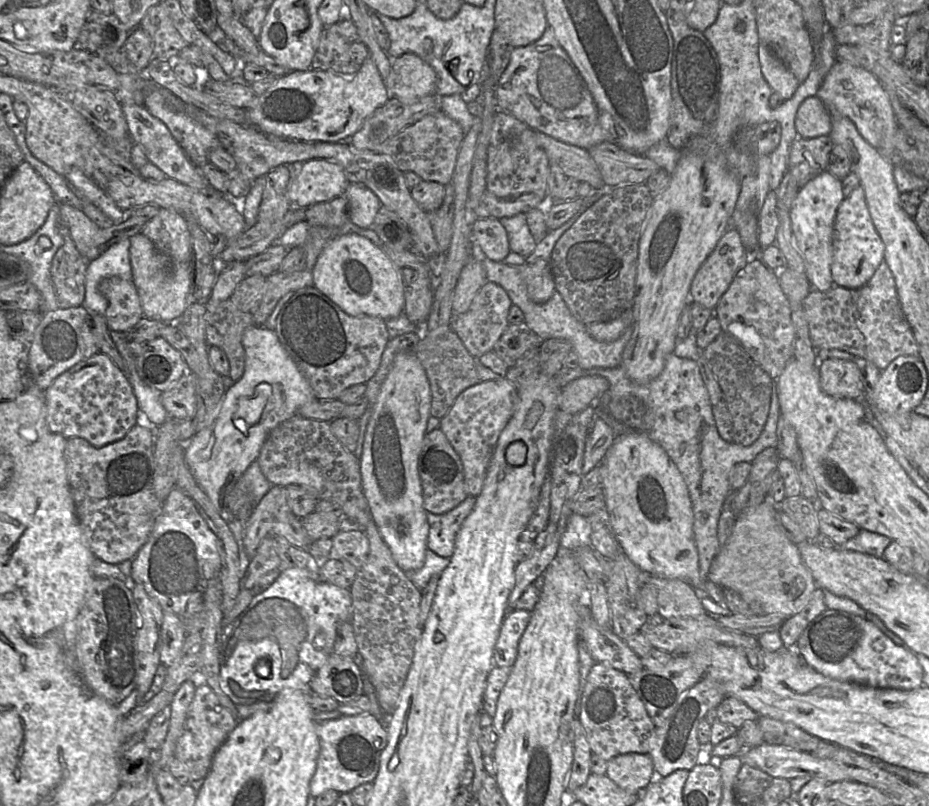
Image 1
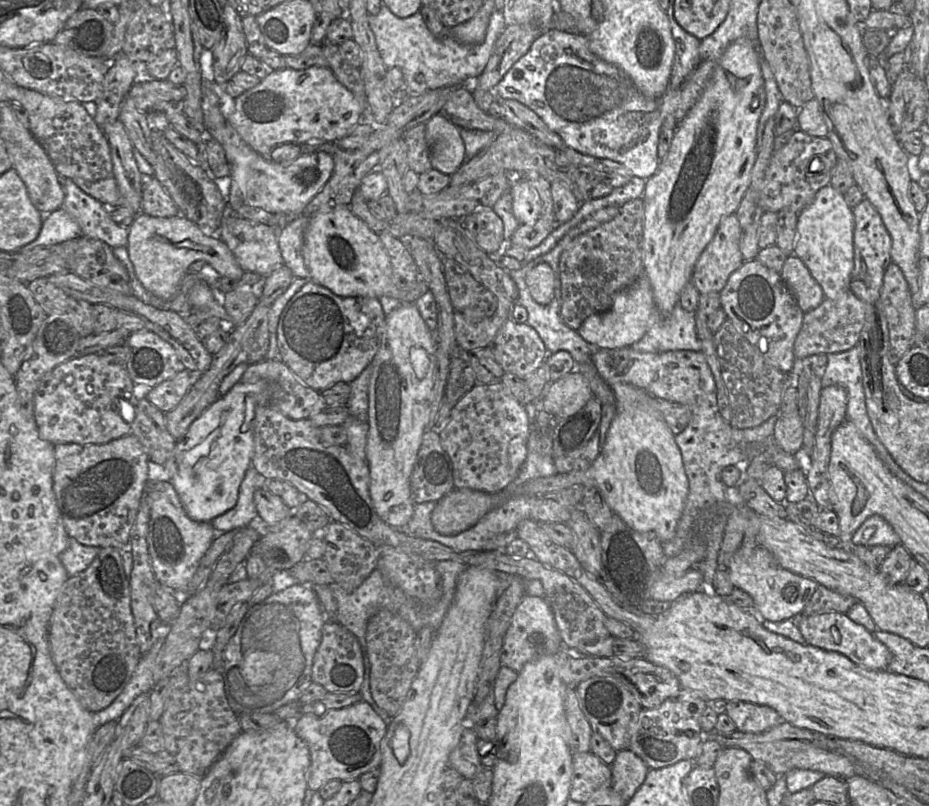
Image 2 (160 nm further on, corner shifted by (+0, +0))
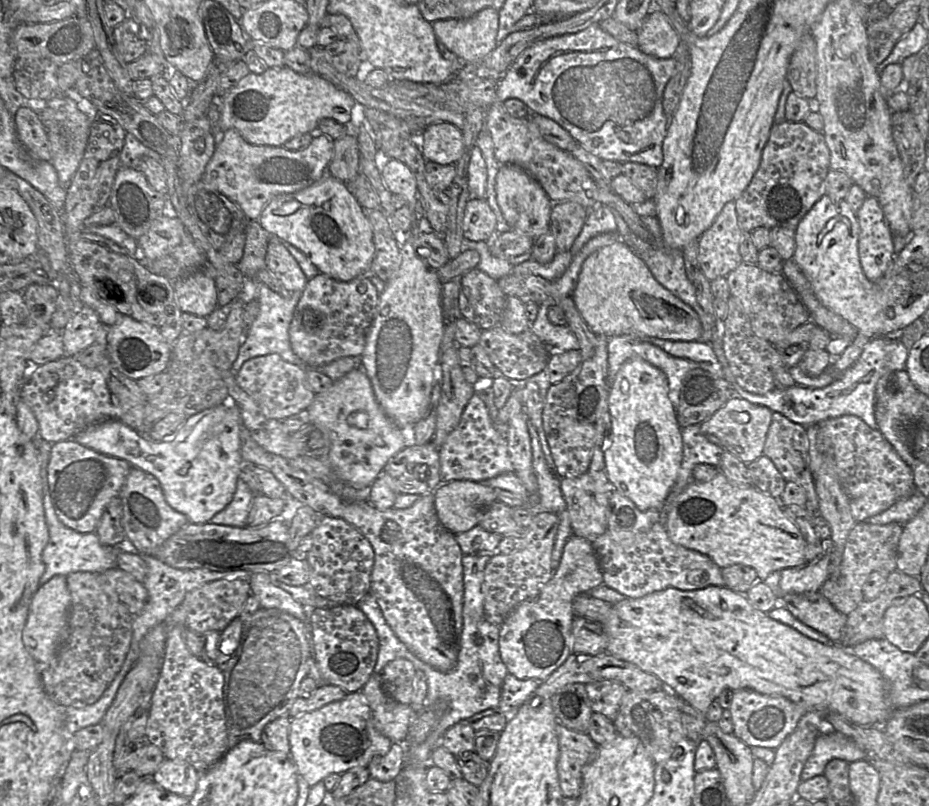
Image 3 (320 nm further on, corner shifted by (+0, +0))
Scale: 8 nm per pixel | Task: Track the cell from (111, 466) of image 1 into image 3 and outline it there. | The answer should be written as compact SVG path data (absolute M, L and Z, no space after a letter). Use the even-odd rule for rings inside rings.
M73 439L53 444L47 472L51 501L58 519L66 527L77 532L96 532L104 509L113 498L120 495L131 469L132 466L129 462L96 452Z

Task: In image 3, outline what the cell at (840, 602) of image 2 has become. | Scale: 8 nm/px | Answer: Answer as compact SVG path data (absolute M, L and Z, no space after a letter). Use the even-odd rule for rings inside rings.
M869 521L856 522L849 533L838 576L830 576L820 592L841 613L849 615L864 600L863 585L873 571L891 574L897 570L898 545L903 525L897 522L879 525Z

